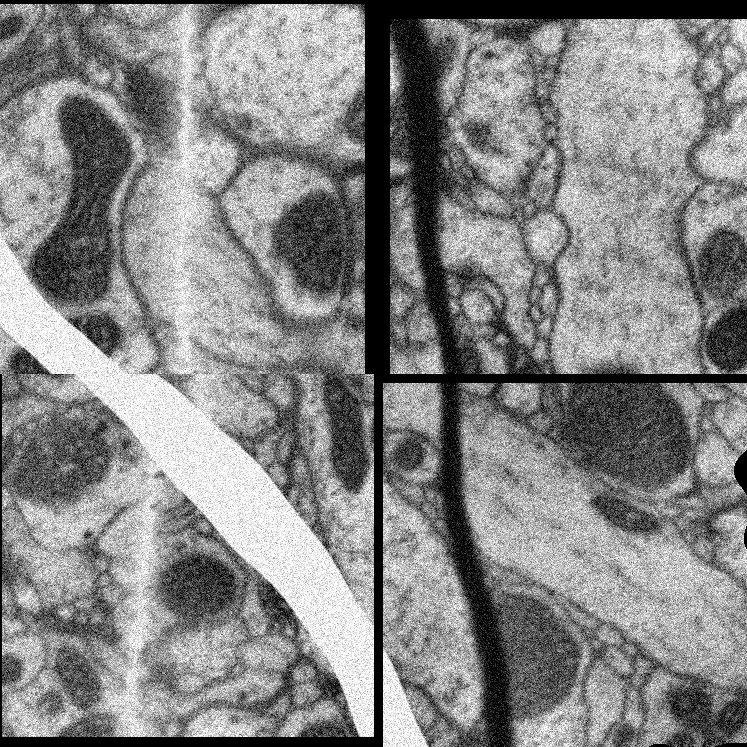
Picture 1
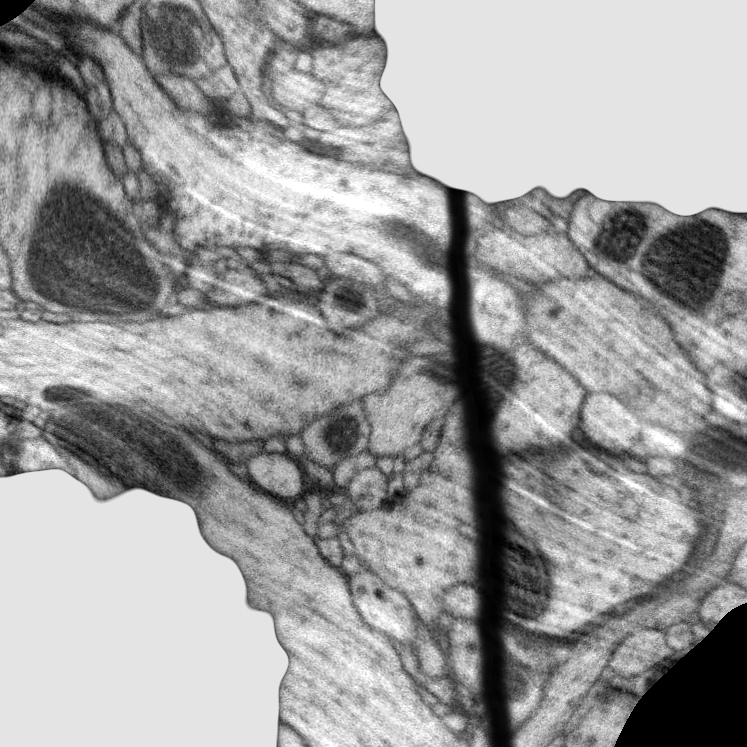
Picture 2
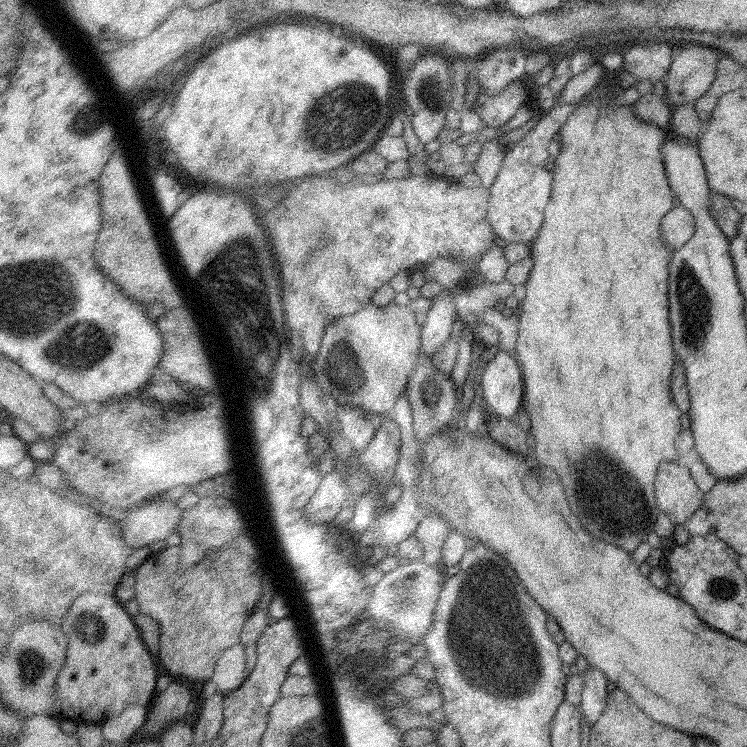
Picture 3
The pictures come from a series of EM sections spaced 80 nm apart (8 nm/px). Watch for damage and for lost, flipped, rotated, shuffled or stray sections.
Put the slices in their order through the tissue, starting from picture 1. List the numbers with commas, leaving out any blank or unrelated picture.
1, 2, 3

